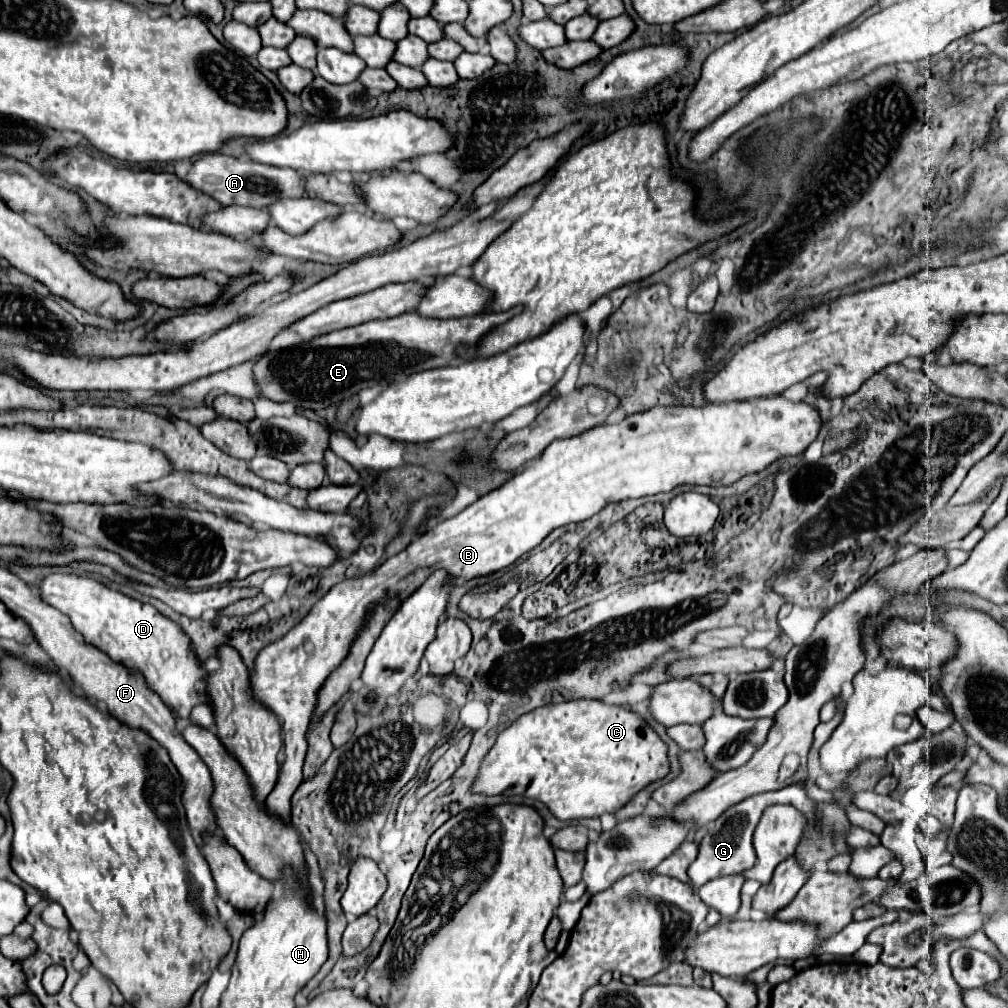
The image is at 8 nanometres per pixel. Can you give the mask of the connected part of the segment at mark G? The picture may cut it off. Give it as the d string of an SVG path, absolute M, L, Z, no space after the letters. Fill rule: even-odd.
M794 782L788 784L786 788L780 790L772 790L772 792L762 792L762 794L754 794L734 806L730 806L716 822L708 824L700 842L700 852L698 858L688 866L688 876L694 882L694 886L702 886L712 878L724 876L724 874L740 874L744 870L748 870L750 866L754 866L754 830L764 814L764 810L768 806L774 804L782 804L782 806L794 806L804 818L806 818L806 826L808 828L818 828L820 824L820 814L818 814L818 804L814 800L808 798L804 782Z

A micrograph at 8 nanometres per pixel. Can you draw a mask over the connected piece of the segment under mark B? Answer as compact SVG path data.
M772 396L772 398L762 398L762 400L758 400L758 402L726 402L726 404L706 404L706 406L700 406L700 408L694 408L694 406L656 406L656 408L650 408L650 410L646 410L646 412L640 412L640 414L632 414L632 416L626 416L622 422L618 422L618 424L606 424L606 426L596 426L596 428L592 428L592 430L586 430L586 432L582 432L582 434L578 434L578 436L572 436L572 438L564 438L564 440L554 440L536 460L532 460L528 466L526 466L526 470L524 472L518 472L516 476L512 476L508 482L504 482L500 488L496 488L496 490L492 490L492 492L488 492L488 494L484 494L484 496L480 496L474 504L470 504L466 510L462 510L460 514L456 514L456 516L452 516L452 518L448 518L448 520L442 520L442 522L438 522L434 528L430 528L428 532L424 532L422 536L418 536L414 542L410 542L400 554L396 554L396 556L392 556L392 558L388 558L380 568L376 568L376 570L372 570L370 574L366 574L364 578L360 578L360 580L344 580L344 582L340 582L340 584L336 584L336 586L332 586L330 588L330 592L318 602L318 604L314 604L314 608L308 612L308 616L298 624L298 626L294 626L286 636L282 636L282 638L278 638L276 642L272 642L272 644L268 644L266 648L262 648L260 652L258 652L258 656L256 656L256 660L254 660L254 668L250 670L250 694L262 704L262 706L266 706L266 708L270 708L270 712L274 712L278 718L280 718L280 722L282 722L282 730L284 730L284 754L286 754L286 758L284 758L284 764L282 764L282 770L280 770L280 778L278 778L278 784L276 784L276 788L268 794L268 798L266 798L266 810L272 814L272 816L276 816L278 820L282 820L282 822L290 822L290 810L292 810L292 806L290 806L290 798L292 798L292 794L296 792L298 786L300 786L300 782L302 782L302 764L304 764L304 756L306 756L306 750L308 750L308 742L306 742L306 730L308 730L308 726L310 726L310 718L312 718L312 712L314 712L314 704L316 704L316 692L318 692L318 688L324 684L324 680L326 680L326 676L338 666L338 662L342 662L344 658L346 658L346 654L348 654L348 646L352 644L352 638L358 634L358 626L362 626L362 618L364 618L364 614L366 614L366 608L370 606L370 604L374 604L378 598L382 600L384 596L396 596L398 594L398 598L400 600L406 600L418 586L422 586L422 582L434 572L434 570L438 570L438 568L444 568L444 570L450 570L450 574L456 578L456 582L458 584L462 584L462 582L466 582L466 580L470 580L470 578L474 578L474 576L486 576L486 574L492 574L492 572L496 572L496 570L502 570L502 568L506 568L506 566L510 566L510 564L514 564L522 554L526 554L528 550L532 550L532 548L536 548L554 528L560 528L560 526L566 526L566 524L572 524L572 522L582 522L582 520L588 520L592 514L596 514L596 512L600 512L606 504L610 504L610 502L622 502L622 500L628 500L628 498L642 498L642 496L648 496L648 494L658 494L658 492L670 492L672 488L676 488L678 484L706 484L706 486L728 486L728 484L732 484L732 482L736 482L738 478L742 478L742 476L746 476L746 474L750 474L750 472L760 472L760 470L764 470L770 462L774 462L774 460L778 460L778 458L784 458L784 456L796 456L796 454L802 454L814 440L816 440L816 436L818 436L818 430L820 430L820 426L822 426L822 422L820 422L820 416L818 416L818 412L812 408L812 406L808 406L806 402L790 402L790 400L786 400L786 398L782 398L782 396Z

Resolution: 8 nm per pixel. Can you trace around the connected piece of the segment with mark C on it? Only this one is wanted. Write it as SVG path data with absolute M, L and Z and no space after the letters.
M570 700L536 708L508 726L498 736L488 756L484 756L470 792L484 796L500 794L506 798L522 796L526 800L542 802L558 820L580 820L618 810L638 790L666 774L666 744L640 716L622 706L604 704L600 700Z

